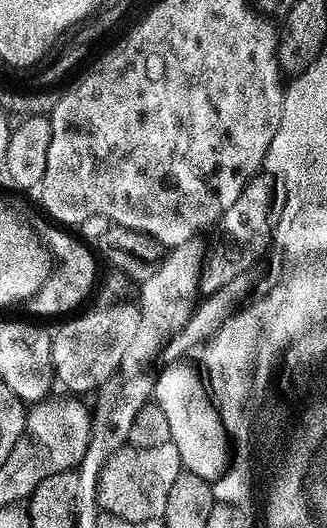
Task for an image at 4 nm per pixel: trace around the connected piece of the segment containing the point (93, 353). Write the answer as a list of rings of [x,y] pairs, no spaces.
[[[123,303],[101,308],[70,319],[75,321],[67,320],[62,323],[67,325],[60,326],[58,333],[56,329],[52,337],[52,361],[57,384],[70,389],[66,391],[74,395],[93,394],[109,377],[118,373],[123,354],[135,338],[136,327],[140,327],[142,312],[137,304]]]

